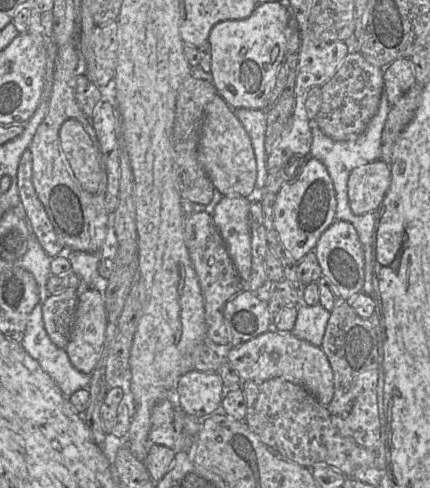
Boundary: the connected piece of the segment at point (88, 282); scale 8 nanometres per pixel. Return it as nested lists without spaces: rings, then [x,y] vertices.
[[[67,250],[64,254],[70,261],[72,271],[81,279],[84,288],[105,291],[105,278],[98,274],[101,251]]]

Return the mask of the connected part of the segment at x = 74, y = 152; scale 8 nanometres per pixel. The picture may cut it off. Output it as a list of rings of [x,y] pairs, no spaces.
[[[67,119],[59,129],[61,147],[80,187],[97,192],[101,182],[101,160],[94,144],[76,119]]]

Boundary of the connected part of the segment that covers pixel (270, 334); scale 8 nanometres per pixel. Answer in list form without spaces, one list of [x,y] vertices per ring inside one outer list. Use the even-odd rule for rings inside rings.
[[[273,328],[255,338],[224,350],[224,359],[237,371],[242,381],[264,381],[281,377],[302,385],[321,404],[327,406],[334,393],[333,371],[329,360],[321,349],[290,333],[281,333]]]

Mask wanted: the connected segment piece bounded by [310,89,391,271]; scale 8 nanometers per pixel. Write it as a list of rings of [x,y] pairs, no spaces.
[[[384,89],[381,95],[378,110],[376,114],[374,115],[374,117],[370,120],[365,131],[362,134],[346,141],[335,141],[329,138],[320,130],[320,128],[315,123],[311,122],[312,144],[311,144],[311,149],[310,149],[310,156],[318,159],[325,165],[332,179],[335,195],[336,195],[335,219],[347,221],[353,225],[363,247],[365,264],[372,264],[372,271],[373,271],[373,260],[372,260],[371,242],[372,242],[372,232],[373,232],[373,227],[375,224],[376,212],[370,211],[363,215],[356,215],[351,211],[349,202],[348,202],[348,196],[347,196],[347,182],[348,182],[349,175],[354,168],[381,159],[381,135],[382,135],[382,130],[383,130],[388,112],[390,110],[390,107],[391,107],[391,104],[388,102],[387,94]]]

